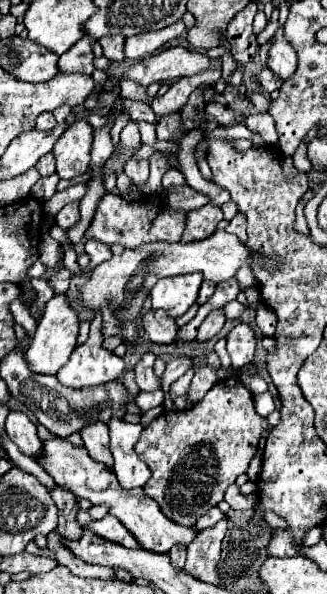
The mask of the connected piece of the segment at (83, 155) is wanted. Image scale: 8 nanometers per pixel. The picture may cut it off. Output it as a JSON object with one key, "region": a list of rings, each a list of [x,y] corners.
{"region":[[[84,119],[74,121],[66,127],[62,137],[54,145],[56,173],[62,179],[72,179],[82,175],[90,165],[90,145],[92,145],[92,125]]]}

